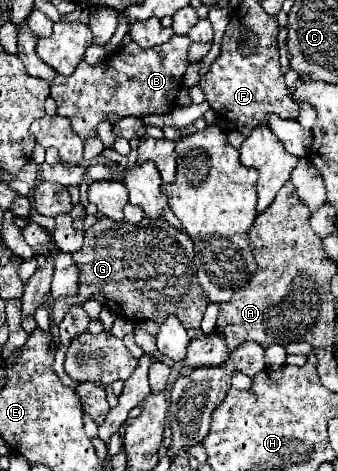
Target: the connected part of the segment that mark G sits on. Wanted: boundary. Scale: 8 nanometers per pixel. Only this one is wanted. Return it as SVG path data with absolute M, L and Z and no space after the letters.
M99 216L85 232L83 248L73 254L73 260L81 270L79 296L53 300L51 318L55 324L61 324L65 312L73 304L97 300L117 316L125 316L133 322L153 320L163 324L167 316L177 316L185 328L199 328L209 300L197 280L193 242L167 220L151 222L149 218L143 218L139 226L135 226Z

